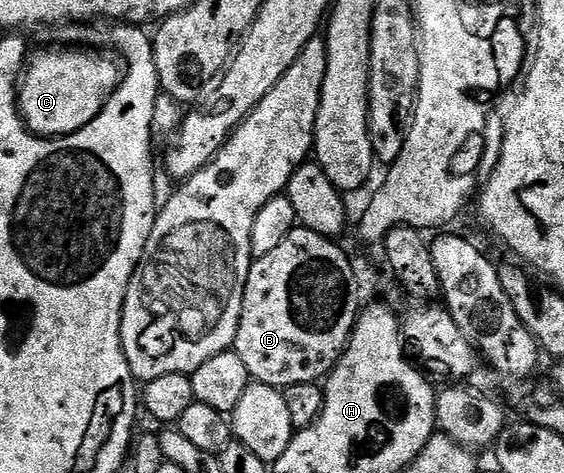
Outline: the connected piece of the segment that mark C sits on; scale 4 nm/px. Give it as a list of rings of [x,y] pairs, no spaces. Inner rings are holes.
[[[95,48],[67,49],[71,50],[32,53],[31,63],[28,66],[26,63],[25,73],[17,87],[19,115],[23,117],[28,130],[40,138],[63,138],[66,134],[85,128],[85,124],[93,121],[119,87],[121,66],[110,58],[110,53]]]

